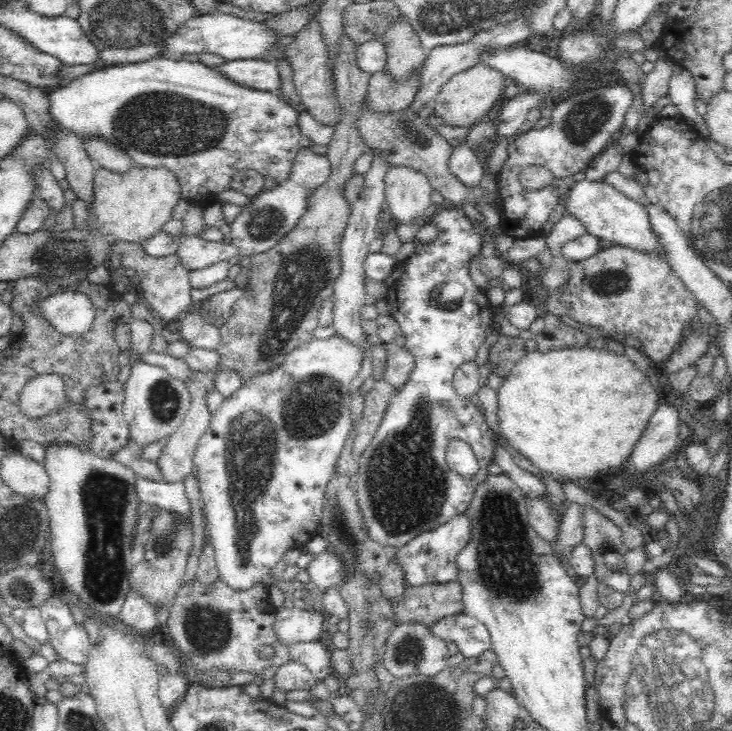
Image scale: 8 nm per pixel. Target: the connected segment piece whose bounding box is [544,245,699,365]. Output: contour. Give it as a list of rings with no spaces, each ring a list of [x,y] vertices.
[[[611,245],[600,248],[592,256],[579,261],[568,261],[567,285],[560,291],[551,291],[545,303],[545,310],[554,316],[568,315],[570,318],[600,331],[628,334],[642,342],[640,352],[648,356],[655,365],[662,363],[674,352],[686,337],[688,328],[697,319],[698,302],[682,284],[680,277],[671,269],[668,260],[655,254],[644,254],[627,246]]]

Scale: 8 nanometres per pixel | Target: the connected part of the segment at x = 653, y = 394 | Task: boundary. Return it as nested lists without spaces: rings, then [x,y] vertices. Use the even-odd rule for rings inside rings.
[[[591,346],[584,348],[563,348],[560,350],[550,350],[550,352],[532,351],[526,353],[514,368],[504,378],[502,385],[496,390],[498,397],[498,428],[500,433],[506,438],[508,444],[524,455],[533,466],[538,467],[541,471],[547,472],[555,476],[558,480],[573,480],[580,478],[593,477],[600,472],[604,473],[607,470],[614,471],[620,467],[632,454],[634,445],[638,442],[642,432],[646,428],[650,417],[655,414],[658,404],[662,400],[662,391],[654,389],[652,383],[642,370],[639,370],[636,365],[626,355],[622,353],[614,353],[608,348],[597,349]]]

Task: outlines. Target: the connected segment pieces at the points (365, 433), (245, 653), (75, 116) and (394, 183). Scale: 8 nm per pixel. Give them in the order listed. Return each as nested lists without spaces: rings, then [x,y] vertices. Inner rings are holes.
[[[380,380],[364,395],[365,403],[353,442],[353,453],[362,455],[370,446],[382,422],[390,397],[398,390],[388,381]]]
[[[197,577],[193,584],[180,588],[176,598],[172,600],[172,606],[169,608],[169,617],[163,631],[171,634],[174,644],[182,651],[182,659],[184,666],[194,668],[200,675],[206,669],[216,668],[222,671],[234,672],[251,672],[255,676],[259,676],[261,670],[272,666],[277,668],[290,661],[290,653],[287,646],[279,642],[276,631],[274,631],[275,612],[277,611],[269,601],[268,588],[262,582],[255,585],[248,591],[234,591],[226,584],[220,581],[212,587],[204,587],[198,582]],[[270,645],[275,649],[275,655],[270,659],[264,659],[259,656],[259,649],[262,646]]]
[[[158,55],[152,59],[138,63],[118,63],[110,66],[101,64],[101,68],[98,71],[95,70],[90,74],[84,74],[72,80],[67,86],[47,91],[47,94],[50,100],[52,125],[58,125],[58,129],[68,129],[80,138],[81,136],[104,137],[124,150],[136,166],[142,166],[143,168],[164,166],[178,180],[180,189],[182,189],[182,198],[200,206],[210,200],[216,200],[216,196],[220,192],[228,189],[229,182],[232,181],[232,174],[238,172],[238,170],[256,170],[262,176],[269,176],[274,179],[276,185],[288,180],[290,178],[290,172],[292,172],[292,166],[294,166],[294,160],[298,156],[298,151],[303,147],[305,142],[305,138],[298,126],[298,112],[275,93],[242,87],[230,81],[230,79],[226,79],[224,75],[218,73],[215,69],[200,62],[188,62],[188,60],[184,59],[170,59]]]
[[[406,166],[390,167],[385,177],[385,201],[388,203],[388,209],[390,209],[396,225],[412,223],[423,215],[432,204],[430,201],[432,190],[433,188],[424,174]]]

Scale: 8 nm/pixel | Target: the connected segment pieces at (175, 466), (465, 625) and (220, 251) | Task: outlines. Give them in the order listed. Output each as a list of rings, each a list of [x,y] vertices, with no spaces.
[[[214,371],[196,372],[185,382],[190,391],[190,406],[185,414],[182,424],[171,434],[162,450],[161,456],[156,461],[158,469],[162,471],[163,480],[171,482],[183,481],[188,474],[193,472],[192,461],[198,439],[206,432],[211,421],[210,409],[206,407],[206,394],[215,388],[216,373]]]
[[[465,612],[441,618],[429,629],[434,637],[442,638],[448,644],[454,642],[465,658],[476,658],[493,649],[486,625]]]
[[[180,235],[175,253],[189,271],[206,268],[223,260],[229,261],[236,254],[237,250],[228,238],[214,242],[194,235]]]

